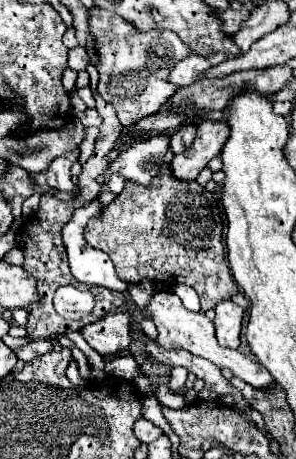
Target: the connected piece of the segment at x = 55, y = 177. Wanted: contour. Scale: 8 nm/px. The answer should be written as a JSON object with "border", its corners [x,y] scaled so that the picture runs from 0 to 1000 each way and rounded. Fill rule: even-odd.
{"border":[[[250,325],[250,338],[203,338],[189,342],[155,373],[101,377],[101,390],[128,403],[169,403],[196,407],[203,416],[243,416],[257,403],[236,390],[236,364],[264,351],[264,325]]]}

